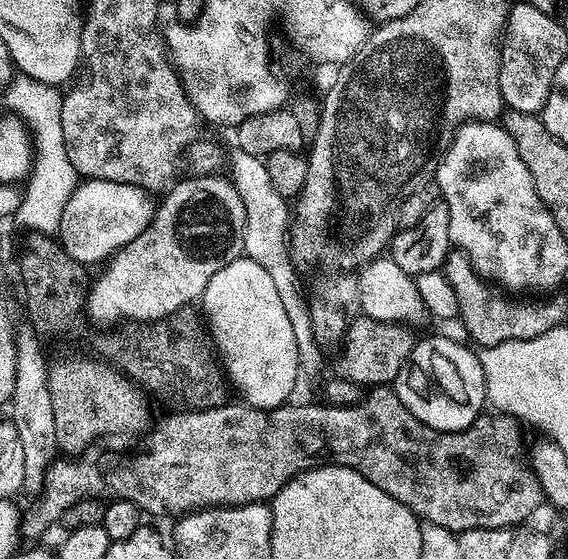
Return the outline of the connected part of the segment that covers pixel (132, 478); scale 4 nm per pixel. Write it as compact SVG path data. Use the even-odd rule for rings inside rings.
M374 386L363 395L362 399L357 404L352 406L340 406L339 408L331 408L325 403L317 402L318 404L294 404L295 402L287 402L281 404L278 408L253 408L251 404L245 402L227 402L221 408L209 408L203 412L179 412L177 410L171 411L170 416L166 416L162 420L162 425L159 428L154 428L142 440L142 445L135 450L131 456L121 456L118 452L106 452L102 457L98 456L82 456L79 460L70 460L74 458L55 458L50 462L50 467L46 471L46 476L43 478L43 486L41 491L37 493L34 505L30 509L23 511L20 516L20 532L23 537L26 536L30 540L34 540L37 536L42 536L55 523L56 525L61 521L61 518L76 501L85 498L98 498L103 494L102 488L107 492L107 497L116 500L131 500L137 508L141 508L143 513L158 516L167 508L170 512L178 512L177 514L189 514L195 510L203 508L217 508L219 506L233 506L235 504L257 504L259 502L269 502L274 499L274 495L290 481L293 476L299 476L302 472L307 472L313 468L319 467L323 464L339 464L345 468L351 468L359 472L364 478L368 478L368 482L372 482L372 486L380 486L380 490L384 490L392 498L396 498L396 502L404 502L404 506L408 506L414 511L414 515L418 517L419 521L435 523L436 526L446 527L447 530L454 533L463 532L464 530L472 530L473 528L514 528L515 526L522 526L526 519L537 510L541 504L544 504L544 497L541 488L538 487L533 475L525 467L518 465L518 456L512 451L510 445L506 445L504 441L498 437L498 432L494 429L494 424L489 420L486 414L478 417L467 426L464 430L459 432L441 432L432 426L428 426L424 422L420 422L420 418L416 418L416 414L412 414L412 410L408 410L408 406L404 406L404 402L400 402L397 391L390 386ZM486 456L490 456L490 468L494 468L494 472L498 472L498 480L506 480L506 488L510 488L510 500L518 500L518 504L490 504L490 500L486 500L486 496L482 496L482 476L478 476L478 472L482 472L482 464L486 464Z

